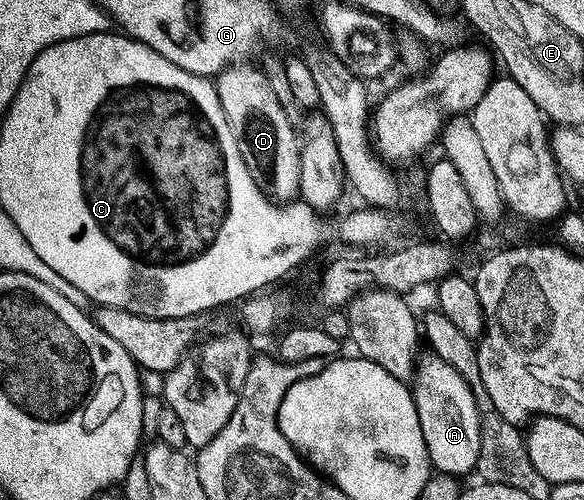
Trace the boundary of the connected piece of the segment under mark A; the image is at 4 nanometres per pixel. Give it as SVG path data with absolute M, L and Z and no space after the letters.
M426 350L417 357L414 365L412 391L431 469L457 478L473 473L480 458L480 414L466 379L444 358Z

